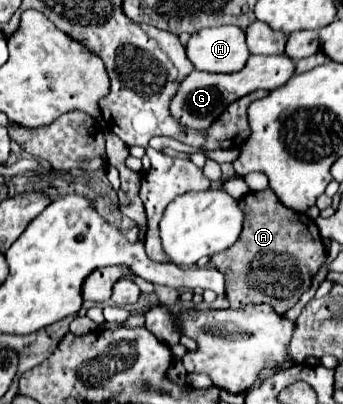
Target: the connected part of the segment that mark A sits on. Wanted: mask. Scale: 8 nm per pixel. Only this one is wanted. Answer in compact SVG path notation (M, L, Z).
M271 189L251 191L239 201L245 211L243 233L239 241L229 249L211 257L211 263L227 277L227 299L233 309L241 305L271 305L279 315L285 315L311 287L315 273L327 261L327 253L319 231L311 217L303 213L295 213L279 199Z

